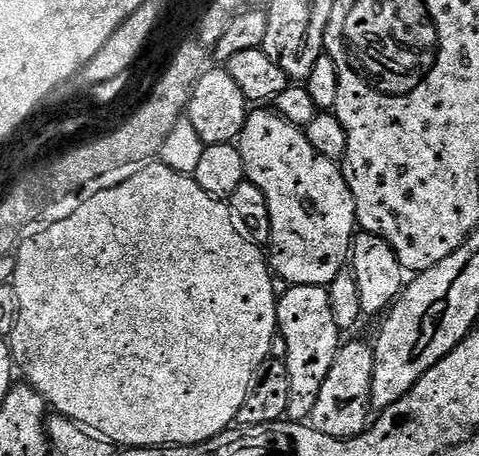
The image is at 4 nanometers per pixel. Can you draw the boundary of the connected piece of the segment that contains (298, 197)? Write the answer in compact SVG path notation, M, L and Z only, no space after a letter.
M265 107L258 108L249 113L244 122L244 130L237 138L238 149L240 150L240 158L244 158L244 170L246 171L246 179L251 180L256 186L260 186L260 190L264 194L264 198L268 202L268 214L270 215L270 242L268 245L268 263L272 269L273 275L279 281L287 280L287 285L307 284L308 286L328 286L336 278L336 274L340 274L348 264L350 255L350 245L356 235L356 221L354 218L354 199L348 190L345 178L342 177L341 167L335 161L324 158L312 146L312 142L308 139L305 131L299 125L293 124L284 117L278 115L273 110L267 110Z

